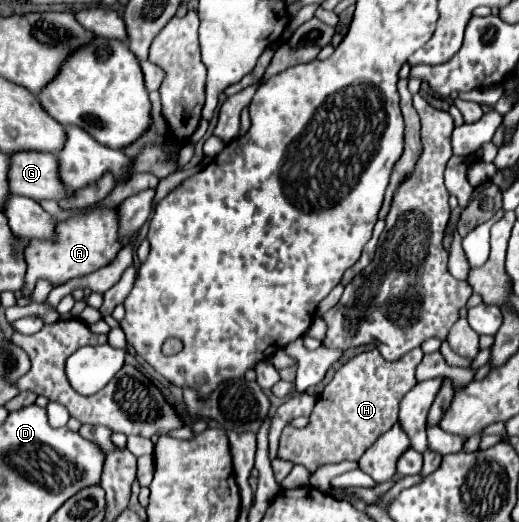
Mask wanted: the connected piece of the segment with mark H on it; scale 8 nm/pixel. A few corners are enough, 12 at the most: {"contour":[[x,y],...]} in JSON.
{"contour":[[422,348],[336,372],[278,458],[358,460],[396,424]]}

